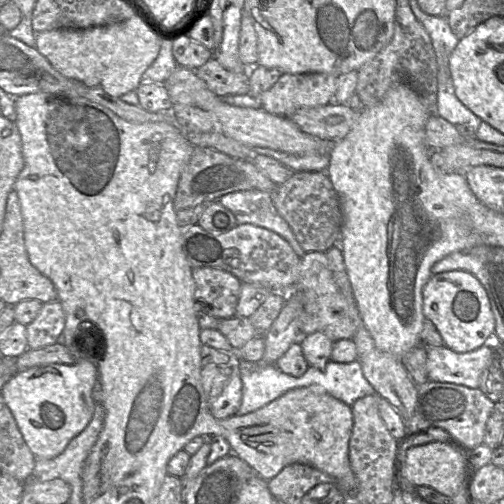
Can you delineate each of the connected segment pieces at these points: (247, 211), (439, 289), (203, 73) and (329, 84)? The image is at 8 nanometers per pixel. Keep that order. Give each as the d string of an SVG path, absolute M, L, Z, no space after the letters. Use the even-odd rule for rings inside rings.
M245 190L224 195L218 201L234 214L238 225L253 224L277 233L302 258L306 252L299 245L288 223L278 213L270 194L259 190Z
M453 270L431 275L422 289L422 313L443 339L444 346L456 353L466 353L490 344L495 320L487 293L470 273Z
M215 57L195 69L195 73L218 97L245 95L250 92L249 72L231 72L224 68Z
M324 73L287 74L259 95L258 103L265 111L289 117L300 108L325 106L334 100L337 77Z

